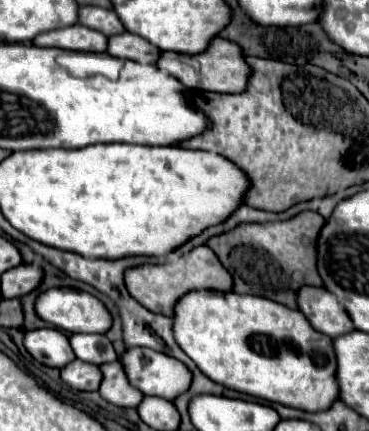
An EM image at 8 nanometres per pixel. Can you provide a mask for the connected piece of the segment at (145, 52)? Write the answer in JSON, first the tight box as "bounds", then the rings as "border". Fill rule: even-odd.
{"bounds":[107,33,159,63],"border":[[[119,33],[107,39],[107,53],[117,59],[131,59],[137,63],[155,63],[155,55],[159,55],[159,49],[137,35]]]}

